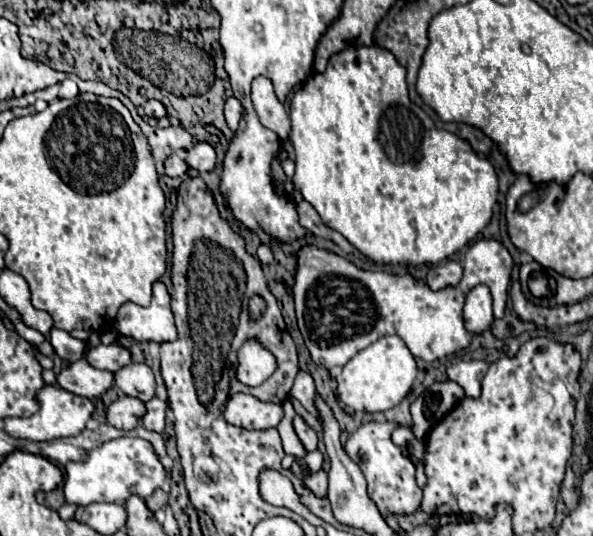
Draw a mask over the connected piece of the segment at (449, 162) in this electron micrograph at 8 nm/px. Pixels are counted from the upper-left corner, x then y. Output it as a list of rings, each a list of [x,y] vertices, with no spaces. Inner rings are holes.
[[[348,47],[348,51],[340,51],[340,55],[334,55],[326,67],[324,73],[316,73],[304,87],[300,87],[292,101],[290,101],[290,121],[292,121],[292,133],[290,141],[294,143],[296,151],[296,173],[292,177],[294,189],[300,191],[300,195],[318,211],[324,225],[330,229],[342,233],[362,255],[372,259],[380,265],[426,265],[426,263],[440,263],[448,255],[460,251],[470,241],[476,239],[476,235],[488,225],[492,217],[492,207],[498,197],[498,179],[494,173],[494,167],[488,159],[480,159],[470,145],[442,129],[434,127],[434,121],[410,101],[408,87],[406,87],[406,71],[404,67],[394,59],[394,55],[382,47]]]

